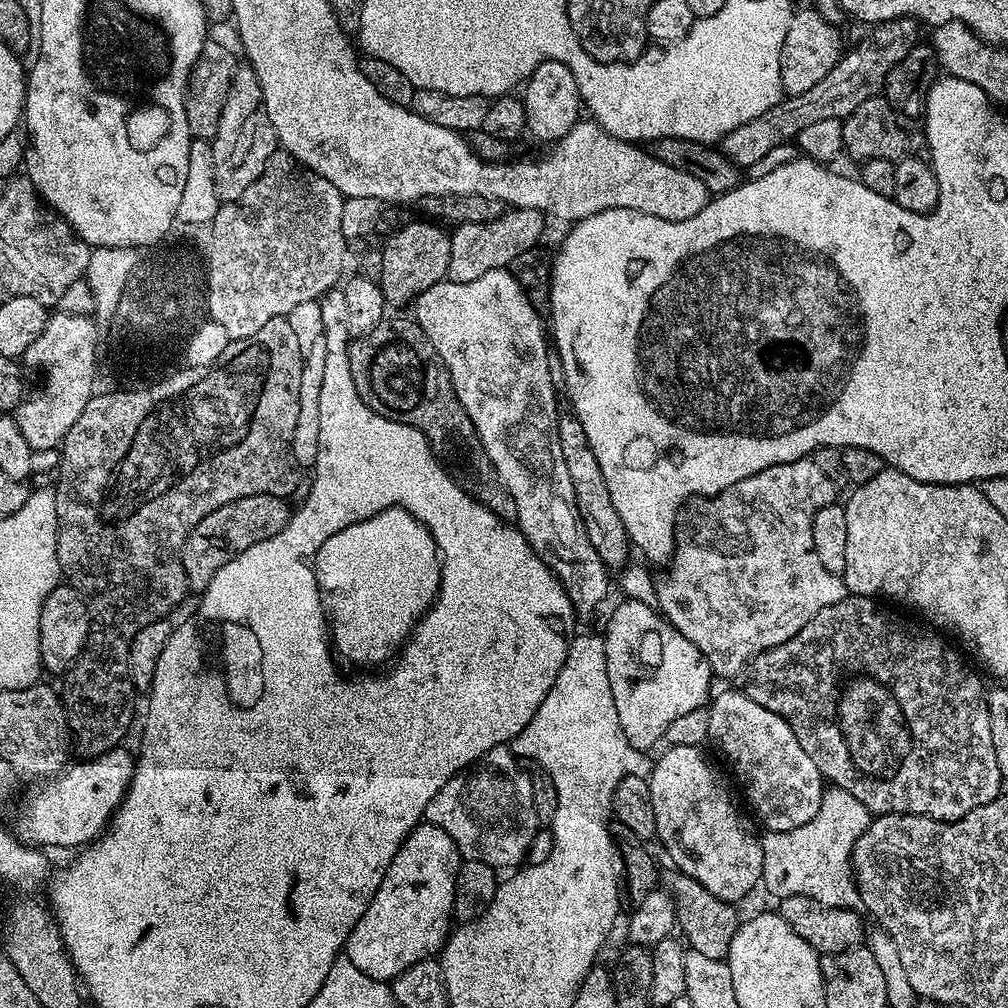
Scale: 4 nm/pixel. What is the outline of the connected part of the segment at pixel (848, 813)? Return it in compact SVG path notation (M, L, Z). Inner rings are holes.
M829 787L818 814L806 826L789 832L768 832L763 837L763 887L768 887L769 894L775 898L805 896L822 902L826 908L855 909L860 904L860 891L852 875L852 851L869 823L868 808L854 794Z

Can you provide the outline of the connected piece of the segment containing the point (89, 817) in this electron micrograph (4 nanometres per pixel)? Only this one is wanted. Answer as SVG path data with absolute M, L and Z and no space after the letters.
M111 748L101 756L81 759L81 764L69 763L59 774L41 783L44 785L33 796L25 798L16 816L16 839L41 850L56 847L76 850L91 844L107 829L113 812L128 793L136 761L126 749Z

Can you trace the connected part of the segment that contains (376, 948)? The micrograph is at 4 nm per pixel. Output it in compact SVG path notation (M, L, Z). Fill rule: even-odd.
M427 822L417 824L394 854L394 862L370 906L358 918L358 926L348 935L350 962L370 978L391 982L419 960L435 957L454 924L454 886L461 863L460 851L446 830Z

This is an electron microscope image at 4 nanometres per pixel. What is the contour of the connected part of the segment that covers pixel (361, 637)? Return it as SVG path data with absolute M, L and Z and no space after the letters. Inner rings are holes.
M381 508L370 518L344 527L328 538L313 557L313 572L316 573L335 655L352 664L387 665L403 648L416 623L436 599L440 591L441 563L436 540L427 524L404 508Z

